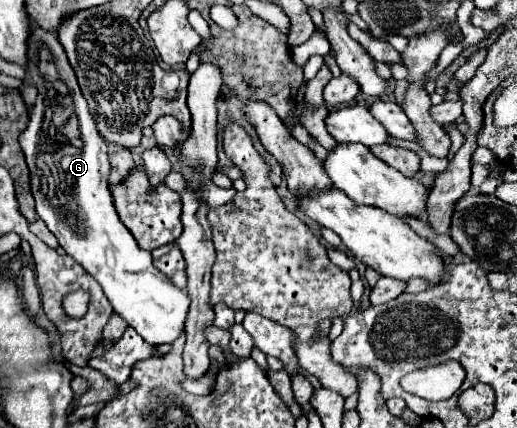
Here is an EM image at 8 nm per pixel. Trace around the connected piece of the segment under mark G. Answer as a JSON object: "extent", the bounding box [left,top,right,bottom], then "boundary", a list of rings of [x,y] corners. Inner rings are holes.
{"extent":[19,19,189,343],"boundary":[[[29,19],[29,27],[31,33],[27,39],[27,73],[39,89],[39,95],[35,99],[35,105],[29,109],[29,121],[19,135],[19,145],[29,165],[31,193],[35,197],[37,215],[57,237],[65,253],[93,275],[117,315],[121,315],[147,343],[171,343],[173,339],[177,339],[177,335],[181,335],[185,327],[189,295],[169,283],[169,279],[153,265],[151,253],[141,251],[129,229],[121,223],[113,205],[113,195],[109,191],[111,163],[107,143],[97,131],[95,119],[89,113],[89,105],[81,95],[75,71],[69,65],[65,49],[57,39],[59,35],[45,31],[33,19]],[[37,43],[45,43],[51,49],[59,65],[59,73],[71,89],[69,109],[53,109],[49,105],[47,89],[35,67],[39,47]]]}

